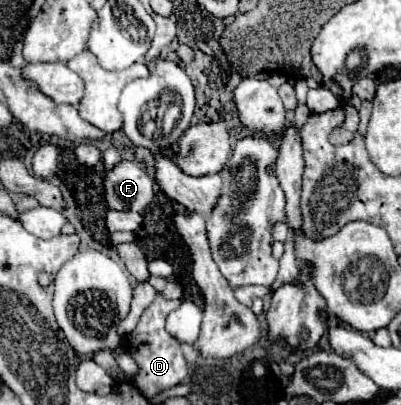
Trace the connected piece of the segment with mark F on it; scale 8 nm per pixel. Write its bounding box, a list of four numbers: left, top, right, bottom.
[105,160,153,212]

